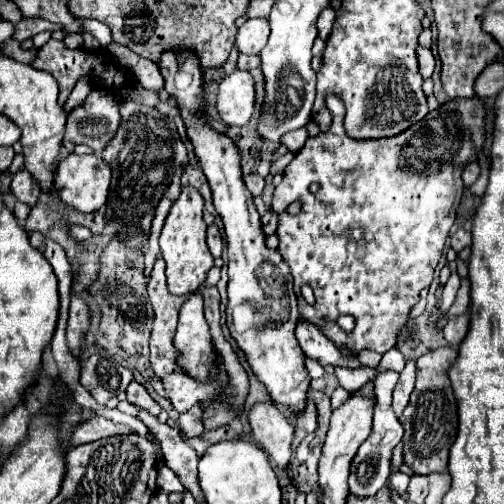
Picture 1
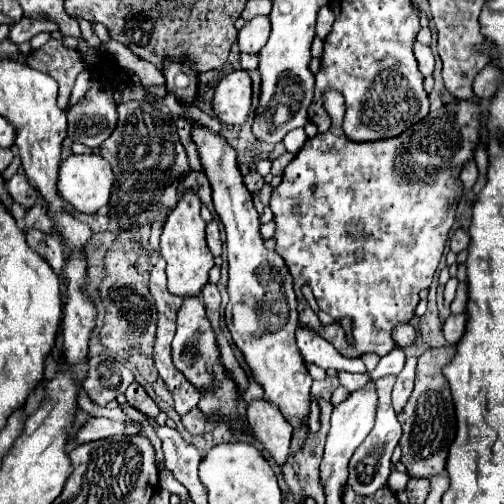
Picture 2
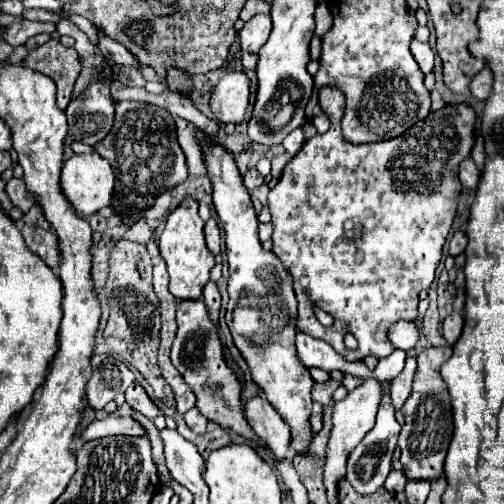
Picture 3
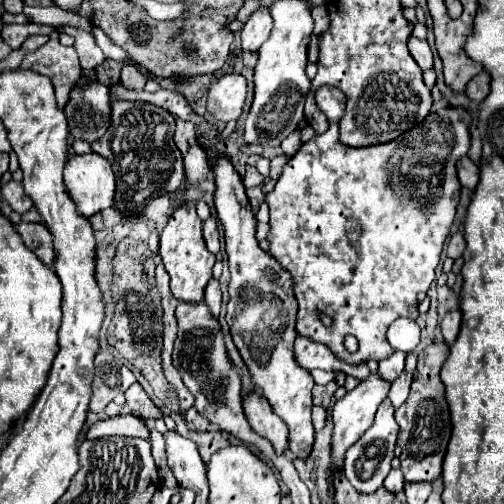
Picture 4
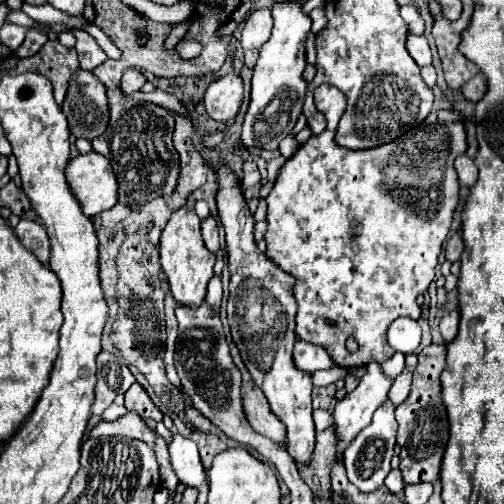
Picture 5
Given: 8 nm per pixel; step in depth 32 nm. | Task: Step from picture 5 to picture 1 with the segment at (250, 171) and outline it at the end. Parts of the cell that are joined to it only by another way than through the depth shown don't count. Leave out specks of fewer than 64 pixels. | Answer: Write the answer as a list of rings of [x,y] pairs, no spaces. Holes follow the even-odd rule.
[[[252,172],[248,176],[244,176],[244,182],[246,182],[246,188],[250,190],[252,196],[260,196],[262,190],[264,190],[264,180],[258,176],[258,172]]]

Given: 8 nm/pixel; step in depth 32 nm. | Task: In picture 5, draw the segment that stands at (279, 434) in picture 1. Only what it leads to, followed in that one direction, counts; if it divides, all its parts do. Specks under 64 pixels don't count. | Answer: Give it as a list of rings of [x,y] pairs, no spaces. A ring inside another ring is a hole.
[[[252,388],[252,390],[244,396],[242,402],[244,402],[244,414],[246,414],[250,426],[252,426],[258,434],[262,434],[262,436],[274,440],[276,444],[286,446],[286,426],[284,426],[280,420],[276,420],[276,416],[274,416],[272,410],[270,410],[270,404],[268,404],[268,400],[262,396],[260,388]]]

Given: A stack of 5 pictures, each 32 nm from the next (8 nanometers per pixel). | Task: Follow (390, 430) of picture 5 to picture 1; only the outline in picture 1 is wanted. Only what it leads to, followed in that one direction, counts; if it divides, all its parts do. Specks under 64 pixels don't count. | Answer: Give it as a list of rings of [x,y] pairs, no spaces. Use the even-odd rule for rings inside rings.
[[[386,370],[382,374],[376,376],[374,384],[376,384],[376,398],[378,404],[374,408],[374,424],[372,424],[372,432],[370,436],[364,440],[364,444],[358,448],[356,458],[352,460],[352,468],[350,468],[350,492],[358,498],[370,498],[374,496],[388,480],[390,476],[390,458],[392,458],[392,450],[394,446],[402,440],[404,430],[400,420],[396,418],[394,410],[392,410],[392,390],[398,382],[398,372],[394,370]]]

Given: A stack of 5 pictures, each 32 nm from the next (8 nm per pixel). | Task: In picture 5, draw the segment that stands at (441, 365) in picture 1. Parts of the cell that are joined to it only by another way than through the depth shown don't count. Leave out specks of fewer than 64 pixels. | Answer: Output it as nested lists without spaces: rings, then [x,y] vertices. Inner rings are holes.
[[[430,344],[418,354],[418,366],[414,370],[412,378],[412,390],[406,398],[396,408],[396,422],[398,422],[398,446],[402,448],[400,452],[400,470],[404,476],[404,484],[418,484],[418,482],[436,482],[440,478],[440,464],[444,458],[444,450],[448,444],[450,436],[450,424],[448,424],[448,414],[446,406],[442,400],[442,382],[440,382],[440,372],[444,370],[446,364],[446,344]]]

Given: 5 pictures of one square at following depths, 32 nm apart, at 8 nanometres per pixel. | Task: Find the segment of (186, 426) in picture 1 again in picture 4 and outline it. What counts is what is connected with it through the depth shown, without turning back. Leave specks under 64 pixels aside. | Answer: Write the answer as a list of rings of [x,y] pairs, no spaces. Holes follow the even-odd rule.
[[[190,408],[186,414],[184,414],[186,422],[192,426],[192,430],[196,432],[206,432],[210,428],[210,422],[196,410],[196,408]]]

